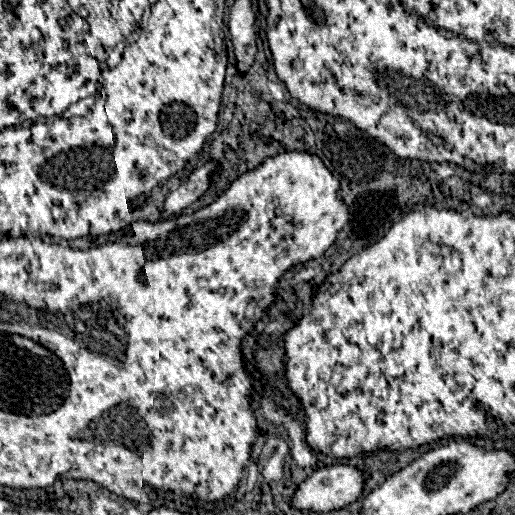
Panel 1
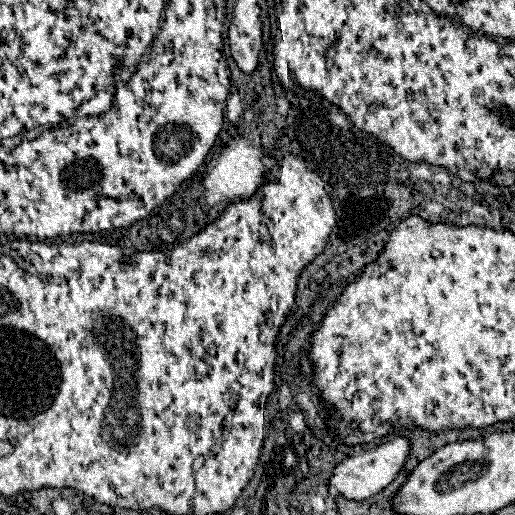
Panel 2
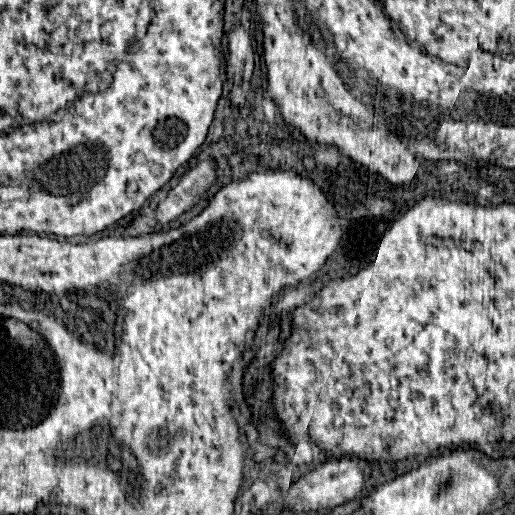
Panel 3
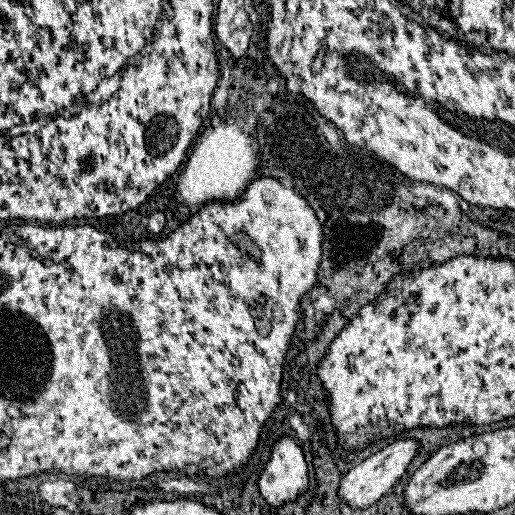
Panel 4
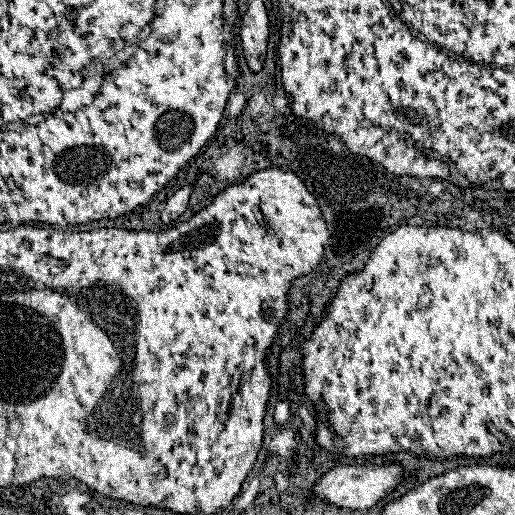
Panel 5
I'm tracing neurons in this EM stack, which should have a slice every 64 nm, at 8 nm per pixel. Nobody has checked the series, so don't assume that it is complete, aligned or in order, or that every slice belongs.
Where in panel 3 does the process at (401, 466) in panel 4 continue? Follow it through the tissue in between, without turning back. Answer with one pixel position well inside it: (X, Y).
(328, 486)

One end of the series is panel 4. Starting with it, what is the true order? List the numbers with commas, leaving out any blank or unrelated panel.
4, 2, 5, 1, 3

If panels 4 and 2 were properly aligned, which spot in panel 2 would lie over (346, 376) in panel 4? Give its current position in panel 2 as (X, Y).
(351, 352)

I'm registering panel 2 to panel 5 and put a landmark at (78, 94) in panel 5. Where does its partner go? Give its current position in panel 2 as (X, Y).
(87, 104)

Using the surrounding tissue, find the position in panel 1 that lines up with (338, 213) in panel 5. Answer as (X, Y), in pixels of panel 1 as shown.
(356, 198)

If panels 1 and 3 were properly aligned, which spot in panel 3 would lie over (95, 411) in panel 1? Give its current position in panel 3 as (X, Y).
(83, 422)

